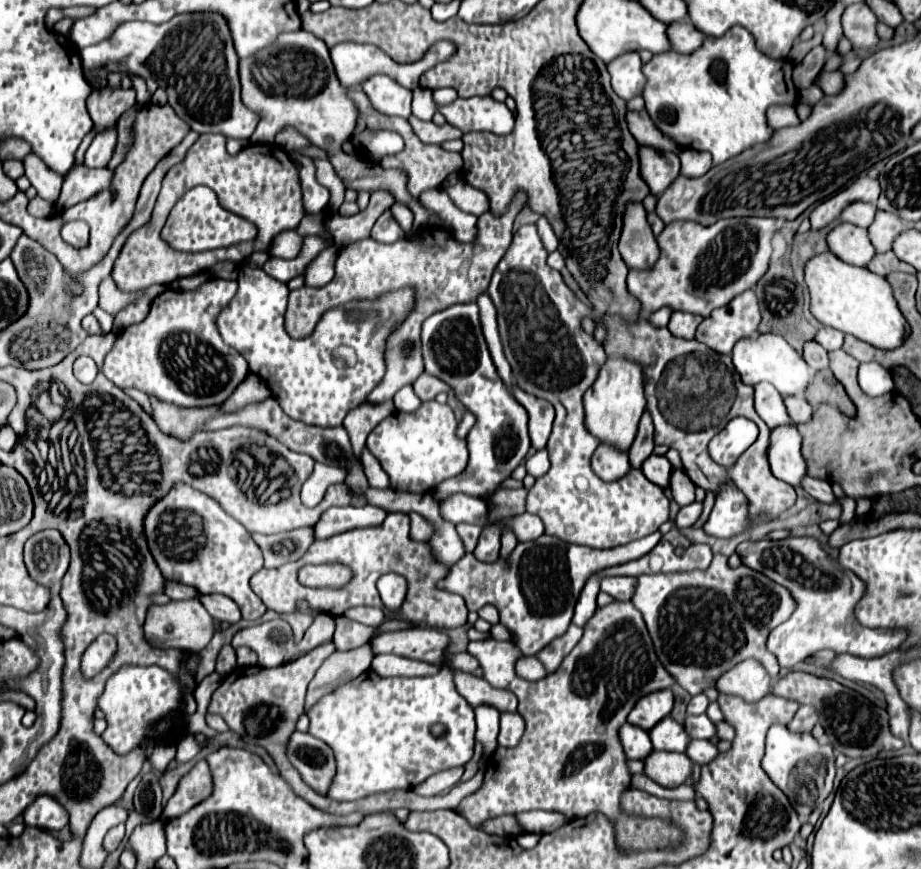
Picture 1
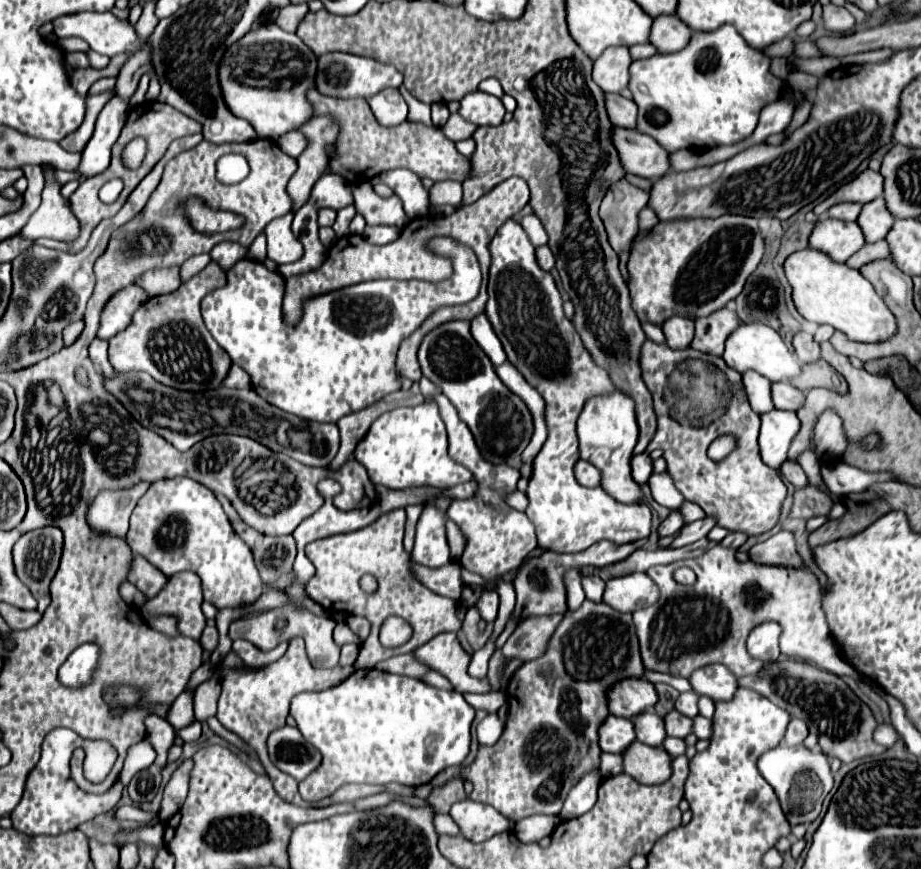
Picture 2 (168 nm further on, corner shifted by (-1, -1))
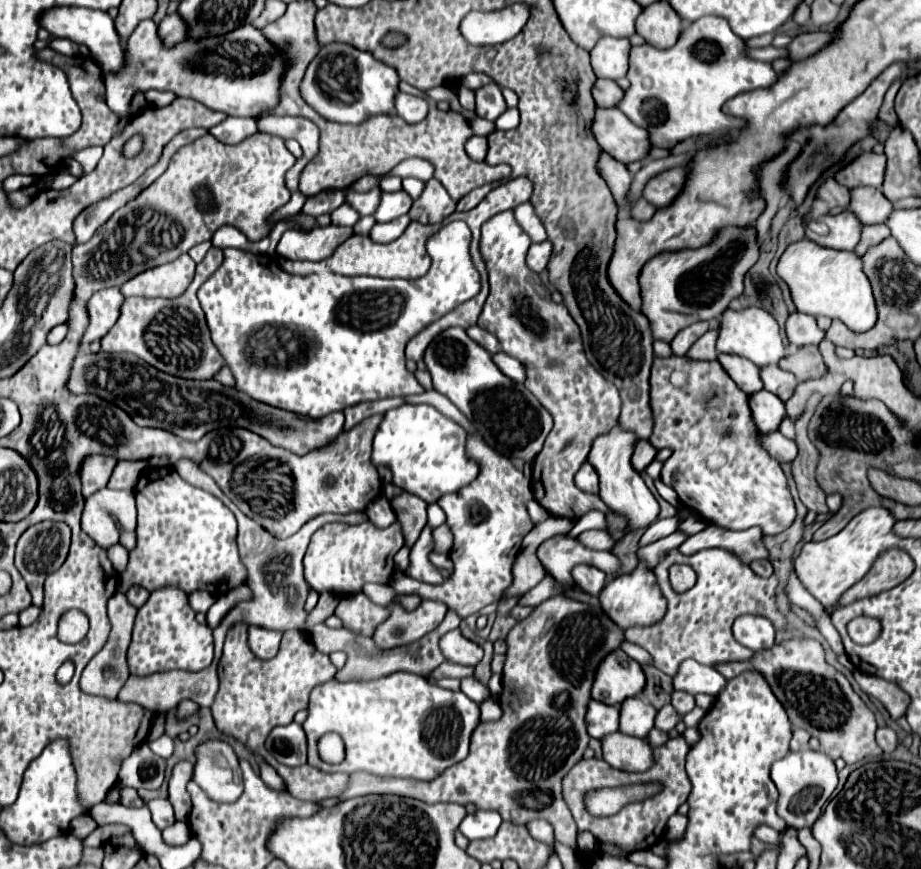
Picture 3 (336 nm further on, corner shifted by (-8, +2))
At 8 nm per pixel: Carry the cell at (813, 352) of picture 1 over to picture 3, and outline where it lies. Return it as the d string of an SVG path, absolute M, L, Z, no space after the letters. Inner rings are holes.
M792 313L788 317L786 335L788 335L788 341L796 347L818 345L824 339L824 331L818 329L816 319L812 315L804 315L804 313Z

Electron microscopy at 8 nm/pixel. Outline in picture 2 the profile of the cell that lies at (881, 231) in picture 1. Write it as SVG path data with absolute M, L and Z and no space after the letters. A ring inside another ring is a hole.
M875 198L875 200L867 202L867 204L863 204L861 214L857 218L857 224L861 226L867 242L883 240L887 236L887 232L889 232L893 222L895 222L895 218L887 210L883 198Z

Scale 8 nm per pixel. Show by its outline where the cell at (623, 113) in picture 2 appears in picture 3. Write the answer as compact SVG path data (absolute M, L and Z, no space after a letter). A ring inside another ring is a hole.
M598 79L598 81L594 83L592 95L594 95L594 99L598 101L598 107L610 109L610 107L618 107L618 101L622 101L624 91L616 85L616 81Z

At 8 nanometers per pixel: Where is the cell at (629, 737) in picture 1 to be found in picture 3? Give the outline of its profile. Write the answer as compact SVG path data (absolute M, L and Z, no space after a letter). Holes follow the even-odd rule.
M592 699L590 705L588 705L586 723L588 723L590 737L602 741L602 737L618 731L620 711L616 707L610 707L610 705L604 705L604 703Z

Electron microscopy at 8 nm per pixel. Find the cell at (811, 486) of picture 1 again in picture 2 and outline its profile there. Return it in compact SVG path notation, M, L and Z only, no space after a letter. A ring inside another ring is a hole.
M785 460L783 462L783 468L779 468L779 474L783 476L783 478L787 478L793 486L803 486L803 484L807 484L807 476L805 476L805 472L801 470L801 466L797 464L797 462L793 462L793 460Z

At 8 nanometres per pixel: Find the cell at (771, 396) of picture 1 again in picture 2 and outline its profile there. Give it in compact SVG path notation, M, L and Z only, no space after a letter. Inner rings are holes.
M747 370L747 372L743 372L743 386L747 392L749 404L757 414L769 412L773 408L773 404L771 404L771 382L767 378L759 376L757 372Z

